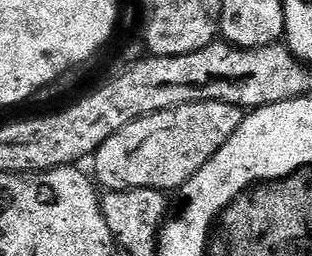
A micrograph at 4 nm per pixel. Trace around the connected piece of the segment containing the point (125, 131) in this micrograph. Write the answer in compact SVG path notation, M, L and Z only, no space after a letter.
M219 101L192 102L161 113L149 114L115 132L115 136L108 138L97 149L96 154L91 158L94 170L92 173L102 187L105 185L106 191L139 188L162 192L180 191L181 186L187 184L187 180L191 180L191 176L195 176L195 172L199 172L199 168L203 168L203 164L207 164L207 160L211 160L211 156L215 156L215 152L219 152L223 144L227 144L227 140L231 140L235 128L239 128L242 117L242 107Z

